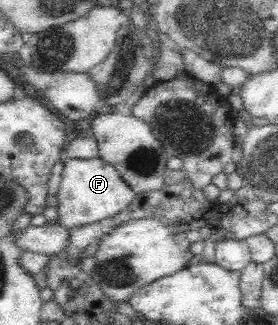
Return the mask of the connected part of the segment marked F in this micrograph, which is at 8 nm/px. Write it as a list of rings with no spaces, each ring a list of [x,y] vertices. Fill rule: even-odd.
[[[98,156],[89,159],[68,159],[65,161],[63,171],[56,193],[59,221],[55,223],[69,231],[88,223],[114,217],[136,197],[133,190],[119,176],[119,172]]]

